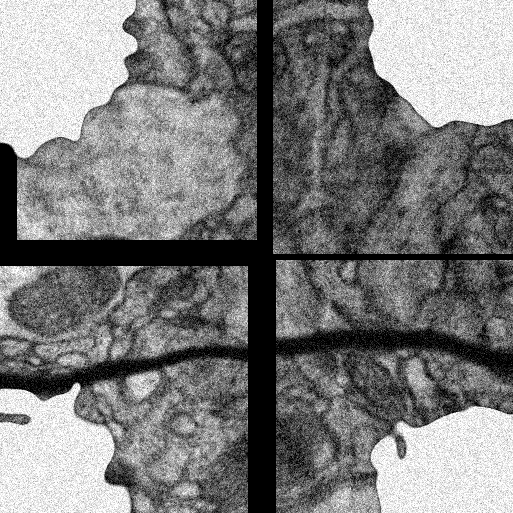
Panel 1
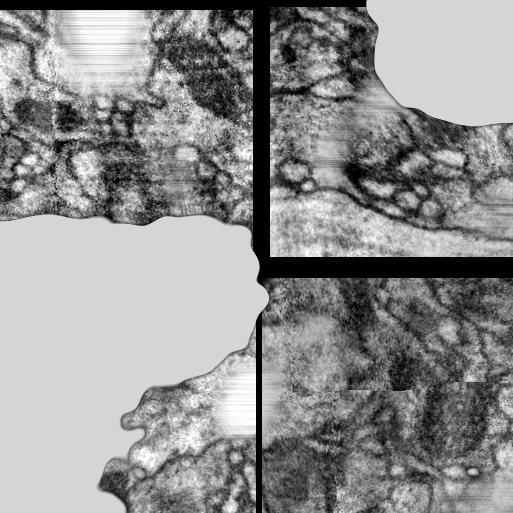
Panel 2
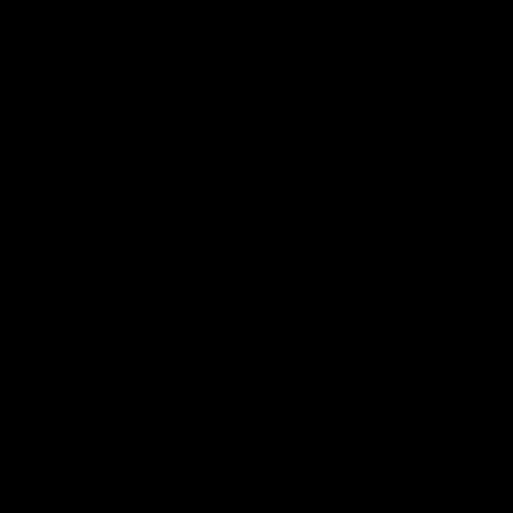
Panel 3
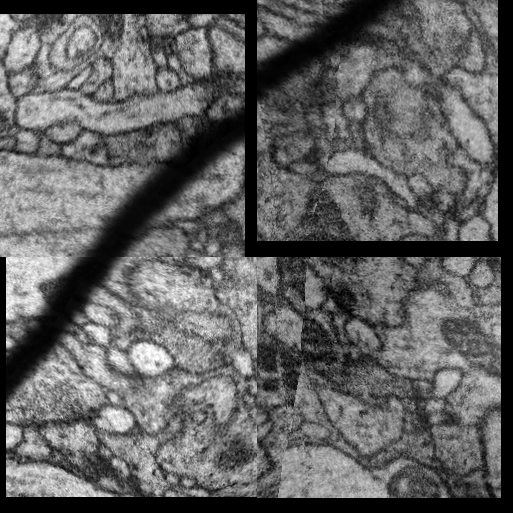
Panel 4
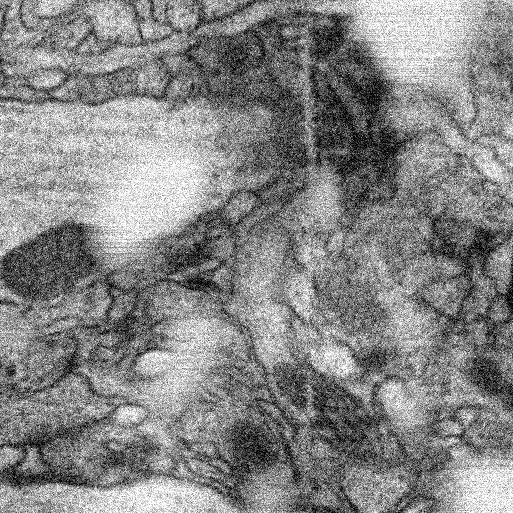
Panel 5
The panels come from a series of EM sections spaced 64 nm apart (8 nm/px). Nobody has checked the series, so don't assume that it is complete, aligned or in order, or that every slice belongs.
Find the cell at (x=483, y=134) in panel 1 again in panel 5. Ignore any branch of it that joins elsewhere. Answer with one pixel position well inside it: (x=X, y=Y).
(x=500, y=116)

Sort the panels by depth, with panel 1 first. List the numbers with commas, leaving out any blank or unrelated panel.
1, 5, 4, 2

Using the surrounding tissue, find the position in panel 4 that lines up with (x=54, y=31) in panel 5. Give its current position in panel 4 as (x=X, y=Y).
(x=76, y=76)

